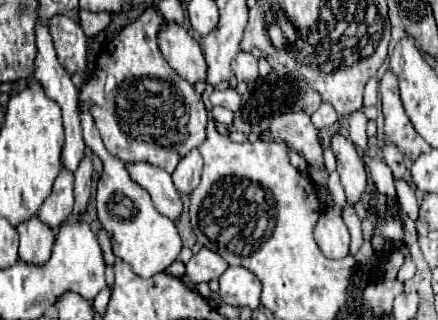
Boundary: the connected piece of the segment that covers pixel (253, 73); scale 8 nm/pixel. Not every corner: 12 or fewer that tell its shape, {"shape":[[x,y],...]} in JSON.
{"shape":[[240,51],[232,61],[238,81],[258,79],[258,59]]}

